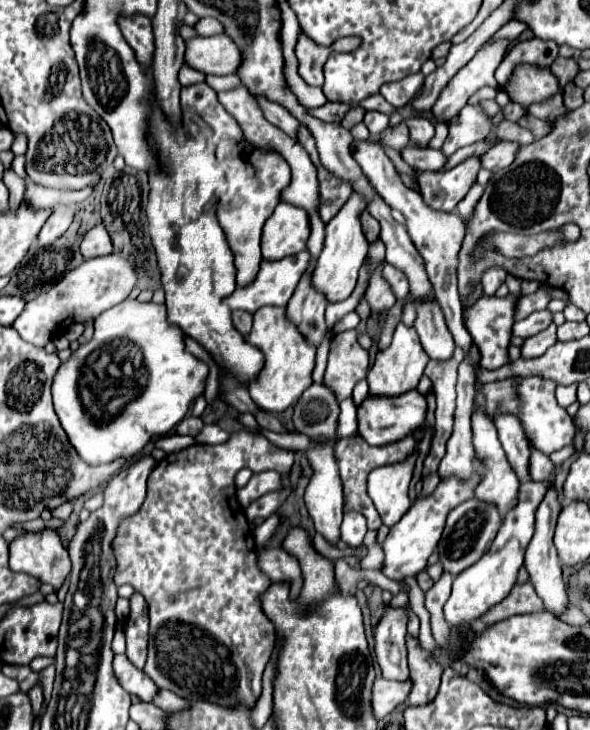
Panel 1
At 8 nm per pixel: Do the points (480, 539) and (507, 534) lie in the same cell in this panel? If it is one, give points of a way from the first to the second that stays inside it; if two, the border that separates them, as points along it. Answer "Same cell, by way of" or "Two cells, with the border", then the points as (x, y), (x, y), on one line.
Two cells, with the border (455, 576), (474, 565), (474, 563), (477, 563), (482, 558), (482, 555), (488, 552), (492, 541), (498, 534), (503, 516)

